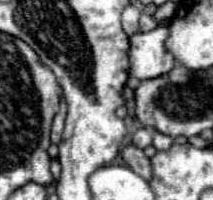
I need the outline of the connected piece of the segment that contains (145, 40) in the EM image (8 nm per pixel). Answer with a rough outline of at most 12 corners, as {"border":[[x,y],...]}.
{"border":[[168,25],[130,37],[130,75],[146,81],[166,75]]}

